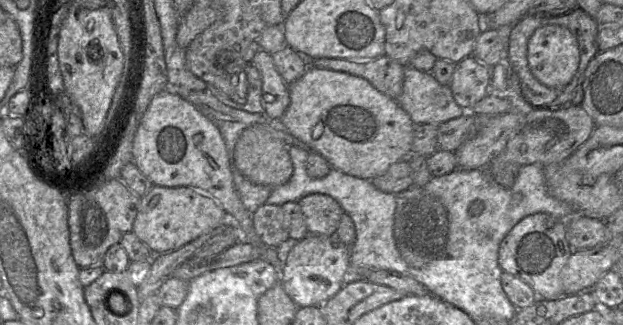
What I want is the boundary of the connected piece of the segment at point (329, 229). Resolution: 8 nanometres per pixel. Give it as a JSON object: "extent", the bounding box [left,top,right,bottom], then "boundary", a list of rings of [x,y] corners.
{"extent":[299,194,344,237],"boundary":[[[310,194],[299,201],[305,218],[308,234],[335,237],[344,211],[330,196]]]}

